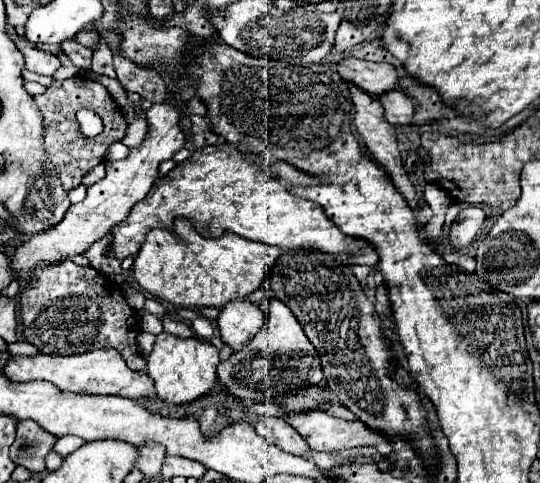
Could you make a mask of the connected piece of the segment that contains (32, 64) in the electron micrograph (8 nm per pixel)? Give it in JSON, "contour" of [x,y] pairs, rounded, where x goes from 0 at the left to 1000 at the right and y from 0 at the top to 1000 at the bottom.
{"contour":[[[37,77],[37,81],[30,85],[30,97],[33,97],[33,101],[44,110],[44,118],[48,118],[48,143],[56,143],[56,147],[63,147],[63,151],[100,159],[100,151],[115,139],[115,130],[107,126],[104,114],[70,106],[70,101],[59,97],[56,89],[48,89],[44,77]]]}

